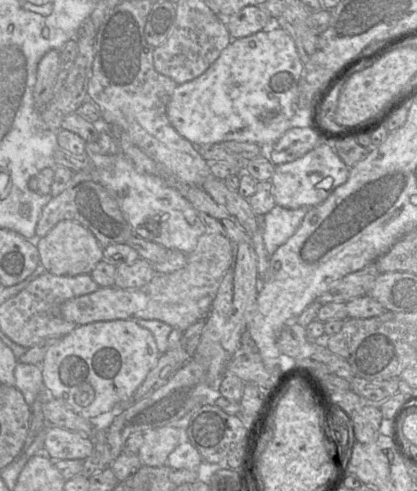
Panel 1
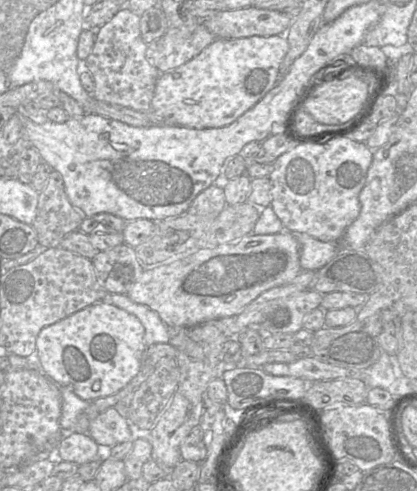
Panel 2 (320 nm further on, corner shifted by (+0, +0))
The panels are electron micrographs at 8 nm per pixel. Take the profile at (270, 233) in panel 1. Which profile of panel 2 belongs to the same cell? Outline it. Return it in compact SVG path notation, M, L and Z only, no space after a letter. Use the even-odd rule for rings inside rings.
M306 233L293 234L300 245L300 266L302 270L319 270L338 251L338 243L323 242Z

